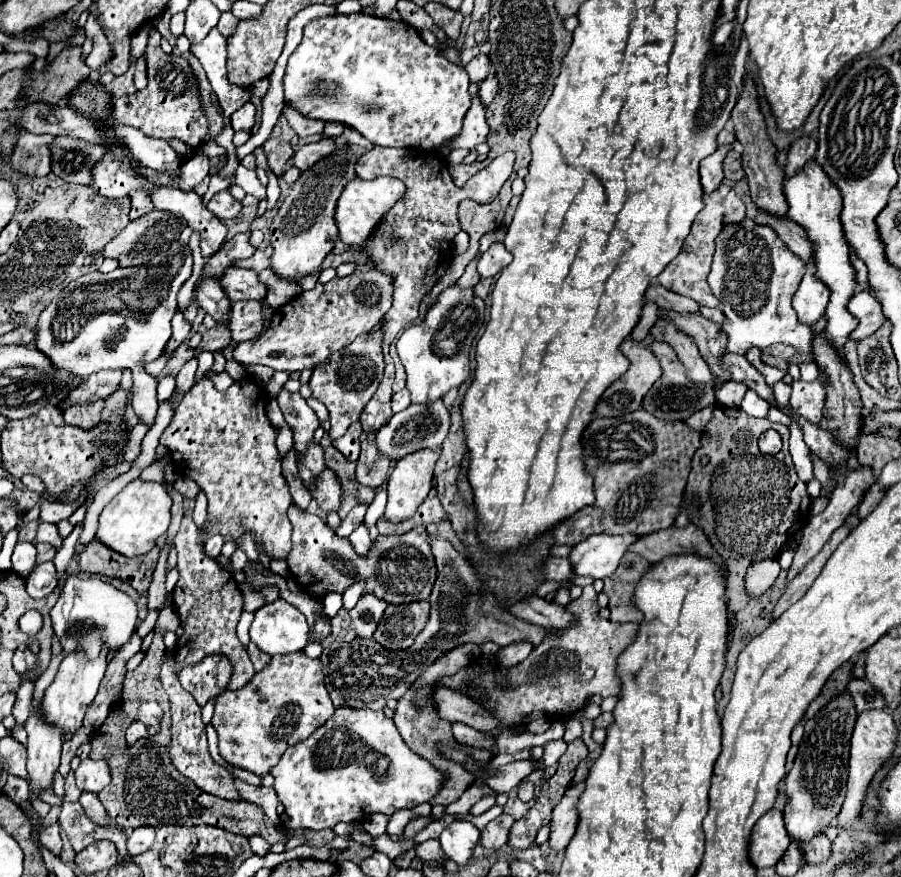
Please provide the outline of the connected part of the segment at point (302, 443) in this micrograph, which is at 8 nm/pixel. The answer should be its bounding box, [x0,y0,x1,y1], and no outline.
[276,390,320,454]

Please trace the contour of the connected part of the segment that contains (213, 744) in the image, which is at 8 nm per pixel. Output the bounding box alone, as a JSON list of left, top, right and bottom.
[206,723,234,776]

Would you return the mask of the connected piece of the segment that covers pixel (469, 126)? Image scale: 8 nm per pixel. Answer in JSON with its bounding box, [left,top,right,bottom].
[440,94,488,156]

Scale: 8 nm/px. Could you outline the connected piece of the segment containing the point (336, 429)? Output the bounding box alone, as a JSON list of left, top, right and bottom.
[310,330,384,440]

